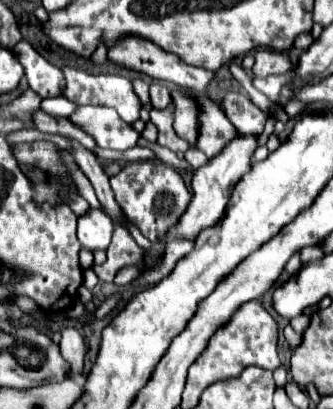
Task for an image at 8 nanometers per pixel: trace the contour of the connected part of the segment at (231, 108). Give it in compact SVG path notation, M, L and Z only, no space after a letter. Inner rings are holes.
M229 92L223 98L223 112L241 134L261 134L265 126L265 112L259 110L245 94Z

